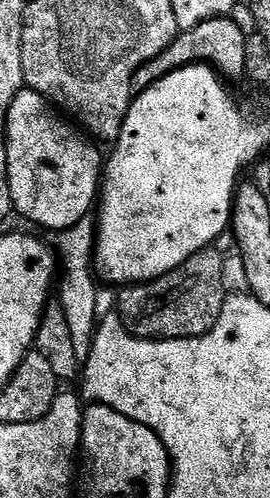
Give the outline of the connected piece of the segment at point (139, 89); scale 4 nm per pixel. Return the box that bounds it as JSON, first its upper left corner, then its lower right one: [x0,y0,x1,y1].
[131,17,247,96]

